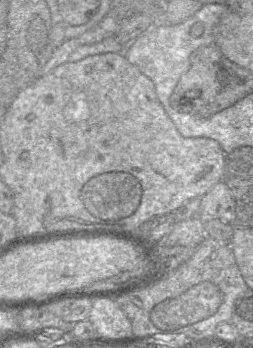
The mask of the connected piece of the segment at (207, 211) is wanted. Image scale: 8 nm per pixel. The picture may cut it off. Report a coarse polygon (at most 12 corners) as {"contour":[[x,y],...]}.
{"contour":[[223,180],[201,197],[199,217],[233,224],[235,200]]}

